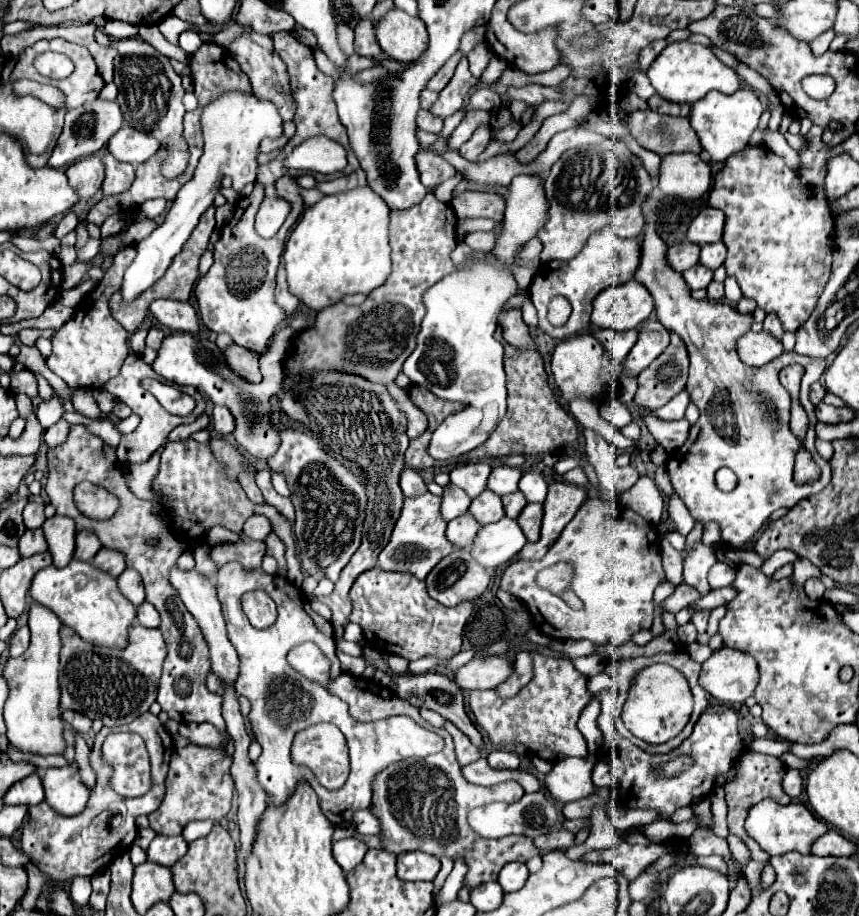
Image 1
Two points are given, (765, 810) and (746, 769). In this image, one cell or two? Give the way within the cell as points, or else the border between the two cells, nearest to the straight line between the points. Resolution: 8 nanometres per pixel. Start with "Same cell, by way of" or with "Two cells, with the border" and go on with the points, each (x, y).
Two cells, with the border (745, 829), (748, 811), (755, 804), (761, 802), (761, 800), (772, 799), (772, 801), (777, 801), (782, 805), (792, 802)

